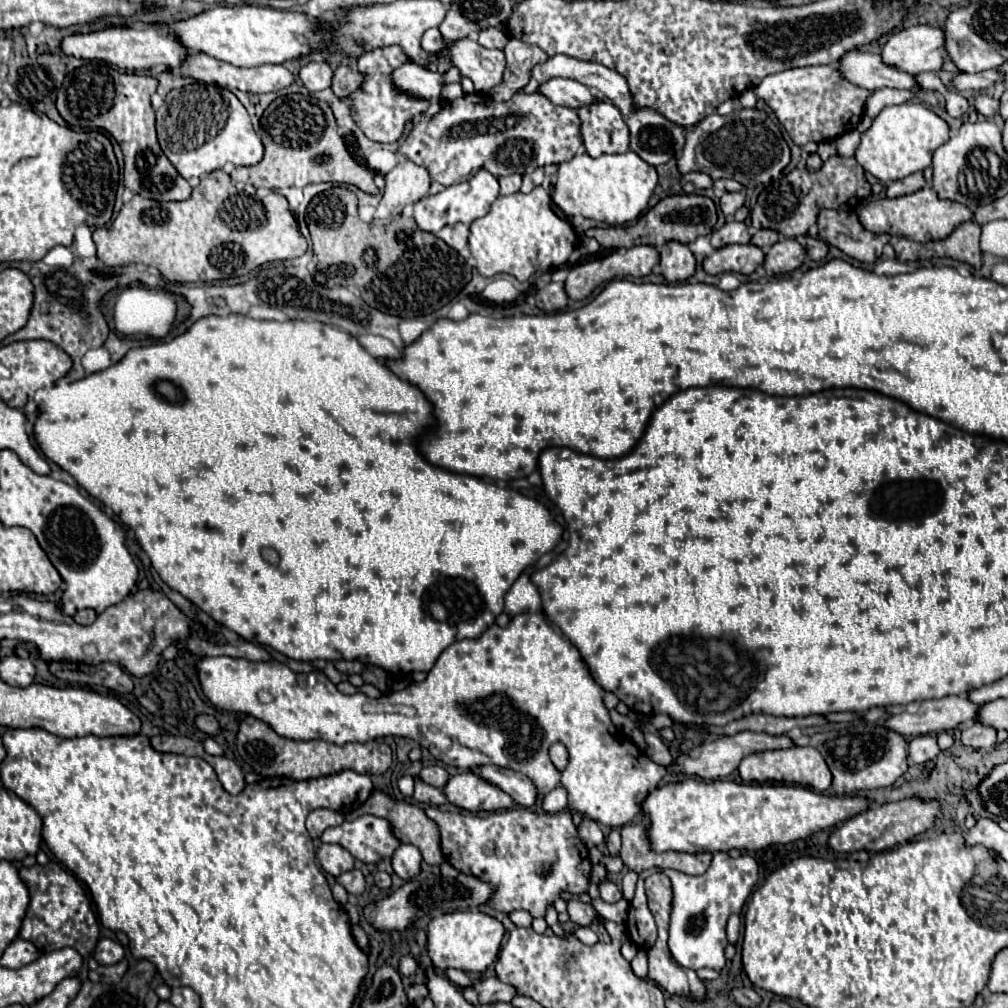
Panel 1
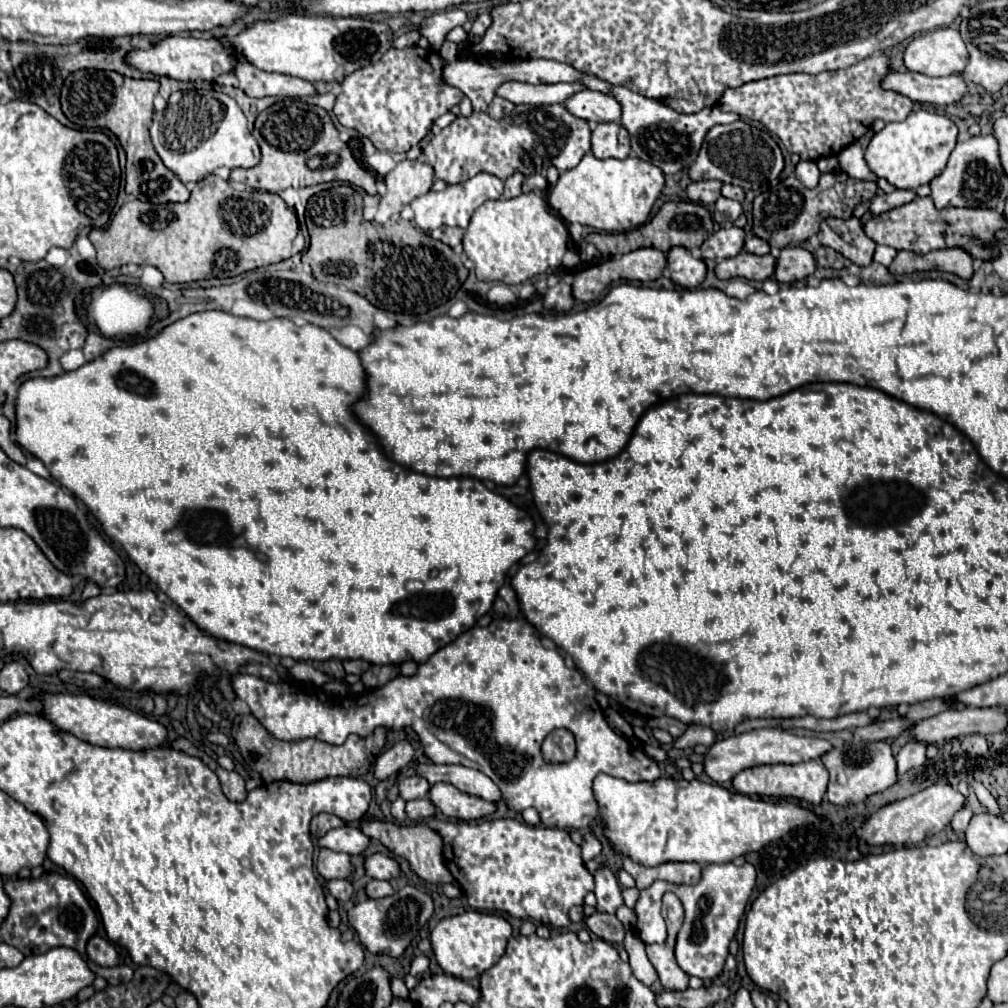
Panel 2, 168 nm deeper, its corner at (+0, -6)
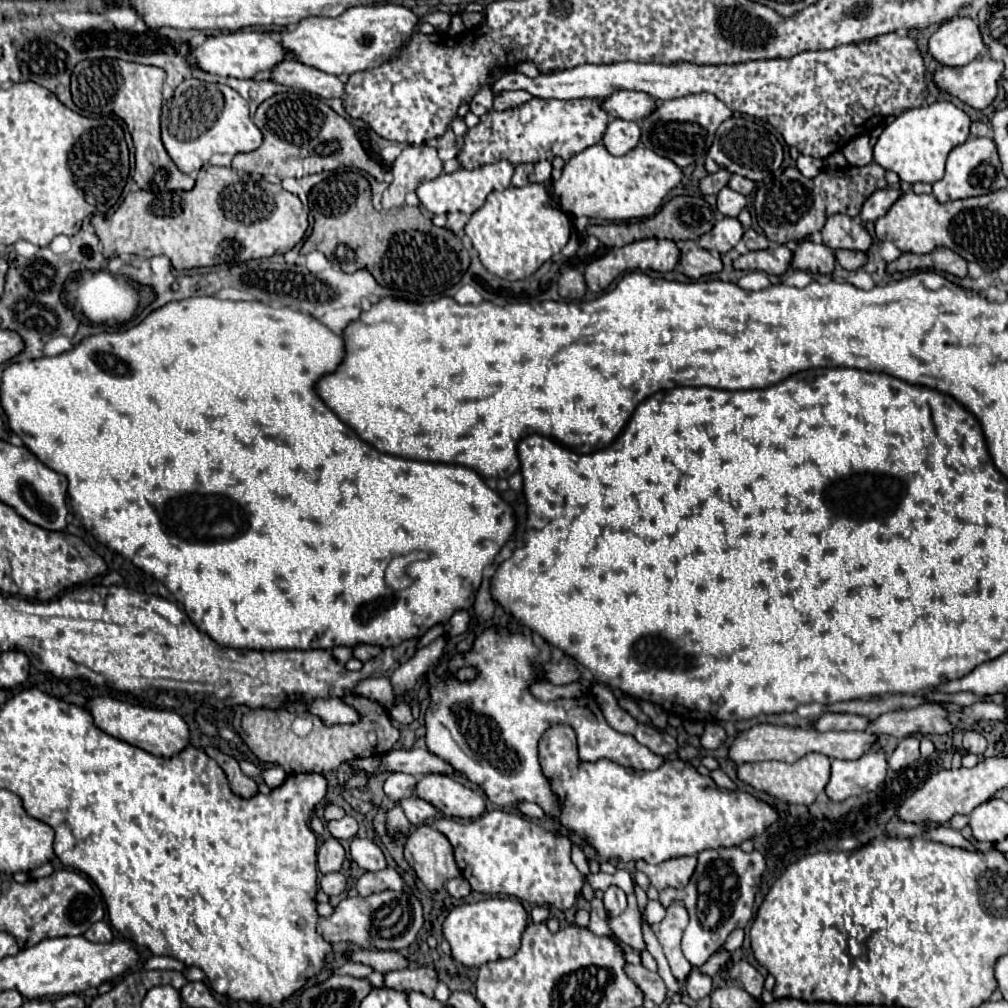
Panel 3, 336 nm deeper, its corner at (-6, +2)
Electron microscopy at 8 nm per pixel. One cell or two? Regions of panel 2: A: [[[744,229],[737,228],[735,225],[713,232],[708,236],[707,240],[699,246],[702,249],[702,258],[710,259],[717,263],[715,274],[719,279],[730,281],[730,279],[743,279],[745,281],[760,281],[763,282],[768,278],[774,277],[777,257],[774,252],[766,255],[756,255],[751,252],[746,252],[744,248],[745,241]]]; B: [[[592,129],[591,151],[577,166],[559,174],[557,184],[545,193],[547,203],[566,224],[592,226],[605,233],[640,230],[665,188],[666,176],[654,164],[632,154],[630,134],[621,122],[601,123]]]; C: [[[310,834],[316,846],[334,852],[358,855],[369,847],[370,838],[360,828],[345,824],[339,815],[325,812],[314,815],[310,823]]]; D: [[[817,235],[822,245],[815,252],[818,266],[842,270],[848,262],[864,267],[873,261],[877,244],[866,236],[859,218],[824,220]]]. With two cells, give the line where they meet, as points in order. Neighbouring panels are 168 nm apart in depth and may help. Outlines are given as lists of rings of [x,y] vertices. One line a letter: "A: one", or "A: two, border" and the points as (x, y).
A: two, border (743, 249), (736, 255), (721, 259), (717, 263)
B: two, border (591, 150), (599, 158), (613, 157), (622, 159), (632, 154)
C: two, border (345, 824), (328, 830), (315, 840)
D: two, border (822, 246), (835, 249), (848, 261)

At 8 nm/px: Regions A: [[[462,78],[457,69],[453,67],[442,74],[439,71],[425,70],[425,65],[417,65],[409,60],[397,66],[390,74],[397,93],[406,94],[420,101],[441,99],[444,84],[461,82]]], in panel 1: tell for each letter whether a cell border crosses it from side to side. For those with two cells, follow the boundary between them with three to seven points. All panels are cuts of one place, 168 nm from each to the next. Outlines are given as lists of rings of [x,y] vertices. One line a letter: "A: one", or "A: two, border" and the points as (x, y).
A: one

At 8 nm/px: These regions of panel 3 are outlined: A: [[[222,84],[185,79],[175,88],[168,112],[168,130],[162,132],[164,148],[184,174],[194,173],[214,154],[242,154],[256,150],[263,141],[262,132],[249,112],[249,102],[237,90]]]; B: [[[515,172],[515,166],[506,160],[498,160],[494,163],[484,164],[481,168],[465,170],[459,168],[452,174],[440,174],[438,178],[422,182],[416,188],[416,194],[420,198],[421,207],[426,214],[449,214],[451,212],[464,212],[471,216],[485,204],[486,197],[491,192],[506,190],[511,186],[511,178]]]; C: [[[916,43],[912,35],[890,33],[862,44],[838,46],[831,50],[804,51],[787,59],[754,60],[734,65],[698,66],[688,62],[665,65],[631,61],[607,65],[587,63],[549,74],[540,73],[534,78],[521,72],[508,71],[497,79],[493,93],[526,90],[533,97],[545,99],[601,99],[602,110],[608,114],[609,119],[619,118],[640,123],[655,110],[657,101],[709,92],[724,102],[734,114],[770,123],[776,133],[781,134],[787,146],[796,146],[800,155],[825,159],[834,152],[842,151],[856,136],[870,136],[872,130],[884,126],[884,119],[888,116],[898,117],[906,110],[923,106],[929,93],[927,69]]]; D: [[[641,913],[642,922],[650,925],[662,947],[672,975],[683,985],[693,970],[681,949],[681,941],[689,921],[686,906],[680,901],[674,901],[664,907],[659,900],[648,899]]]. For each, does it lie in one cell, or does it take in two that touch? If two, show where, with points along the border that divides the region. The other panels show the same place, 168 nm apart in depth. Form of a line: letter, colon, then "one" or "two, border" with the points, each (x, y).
A: one
B: one
C: two, border (601, 99), (618, 89), (630, 89), (643, 91), (656, 101)
D: two, border (665, 907), (665, 915), (662, 919), (650, 925)

